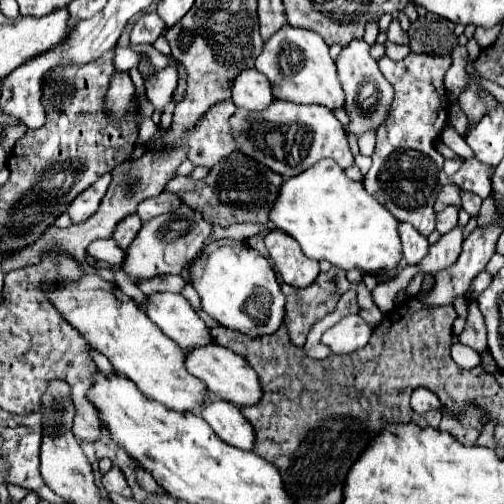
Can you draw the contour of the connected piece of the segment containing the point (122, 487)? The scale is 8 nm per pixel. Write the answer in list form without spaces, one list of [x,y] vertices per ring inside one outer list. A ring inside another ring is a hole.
[[[113,466],[109,472],[103,474],[101,484],[107,492],[117,492],[117,494],[123,494],[125,498],[131,498],[131,488],[129,488],[123,472],[117,466]]]

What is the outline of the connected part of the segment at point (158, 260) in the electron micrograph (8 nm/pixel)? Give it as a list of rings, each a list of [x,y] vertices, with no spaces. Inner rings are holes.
[[[183,204],[179,208],[179,216],[175,212],[163,214],[163,216],[157,216],[143,224],[139,234],[127,248],[121,268],[135,284],[141,280],[151,280],[155,276],[163,276],[163,274],[179,274],[185,268],[185,264],[195,258],[195,254],[203,246],[205,238],[211,236],[211,228],[213,226],[207,220],[203,220],[201,214],[193,212],[187,204]]]

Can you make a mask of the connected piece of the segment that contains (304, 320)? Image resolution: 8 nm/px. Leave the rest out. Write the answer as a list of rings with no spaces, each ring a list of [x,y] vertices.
[[[329,270],[327,274],[319,274],[319,278],[317,278],[311,286],[307,286],[307,288],[303,288],[303,290],[293,288],[293,286],[289,286],[289,284],[281,284],[281,292],[283,292],[285,298],[287,298],[287,304],[285,304],[285,326],[287,326],[287,330],[289,330],[291,342],[293,342],[295,346],[303,348],[305,338],[307,338],[311,326],[313,326],[315,322],[319,322],[319,318],[325,318],[327,314],[331,314],[331,310],[335,310],[335,304],[337,304],[339,296],[341,296],[343,292],[351,290],[351,288],[355,288],[355,284],[349,284],[343,276],[335,276],[331,270]]]

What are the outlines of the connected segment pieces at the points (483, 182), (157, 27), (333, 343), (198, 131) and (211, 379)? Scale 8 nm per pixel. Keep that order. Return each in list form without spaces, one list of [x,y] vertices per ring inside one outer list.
[[[476,158],[466,159],[464,166],[470,166],[470,191],[485,199],[490,196],[492,188],[489,174],[491,166],[479,162]]]
[[[157,12],[143,14],[131,32],[131,44],[155,44],[159,34],[165,30],[165,22],[157,16]]]
[[[353,314],[353,316],[343,318],[333,328],[329,328],[323,334],[321,342],[327,344],[331,348],[331,352],[335,352],[335,354],[351,354],[369,342],[371,332],[373,332],[373,328],[361,316]]]
[[[231,100],[219,102],[211,106],[211,110],[207,110],[207,114],[203,114],[197,126],[187,134],[187,158],[193,162],[193,166],[213,168],[237,148],[229,124],[235,110],[237,108]]]
[[[209,344],[197,350],[191,350],[187,354],[187,370],[191,370],[191,374],[195,374],[199,380],[203,380],[207,384],[207,390],[219,398],[219,400],[227,400],[239,408],[247,408],[247,406],[255,406],[259,404],[259,398],[263,396],[261,390],[261,382],[259,376],[255,374],[255,370],[235,352],[219,346],[219,344]]]

